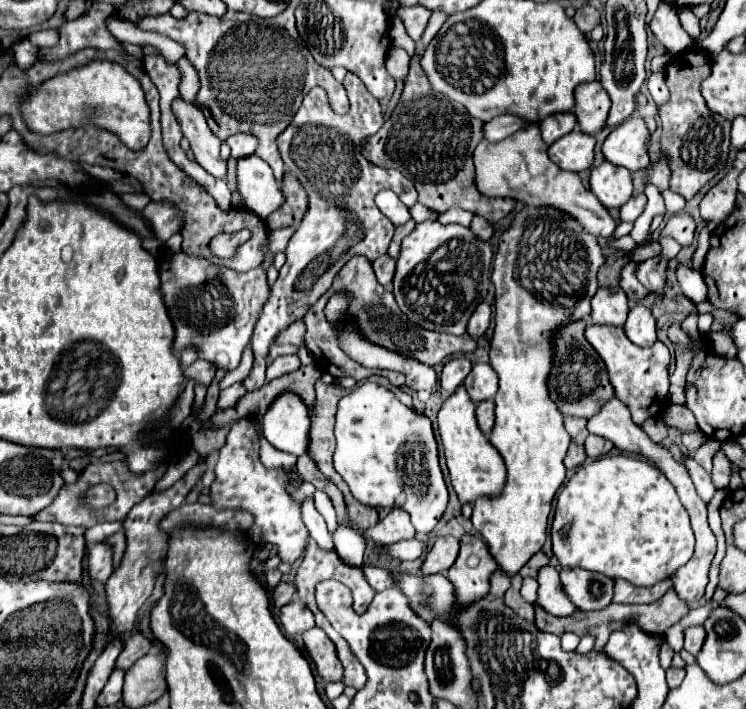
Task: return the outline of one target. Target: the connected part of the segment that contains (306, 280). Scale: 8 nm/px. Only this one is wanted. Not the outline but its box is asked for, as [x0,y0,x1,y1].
[242,72,414,391]

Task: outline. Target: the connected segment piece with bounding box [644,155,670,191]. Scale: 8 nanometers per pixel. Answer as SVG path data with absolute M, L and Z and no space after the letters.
M662 155L656 165L648 167L648 173L646 173L644 181L652 181L660 191L664 191L664 189L668 189L668 177L670 177L670 169L668 169L666 157Z

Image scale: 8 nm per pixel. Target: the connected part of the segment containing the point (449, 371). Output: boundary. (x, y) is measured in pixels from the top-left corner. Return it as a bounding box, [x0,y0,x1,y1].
[440,357,472,395]

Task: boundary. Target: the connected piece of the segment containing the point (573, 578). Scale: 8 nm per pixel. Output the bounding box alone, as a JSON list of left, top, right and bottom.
[560,569,614,611]

